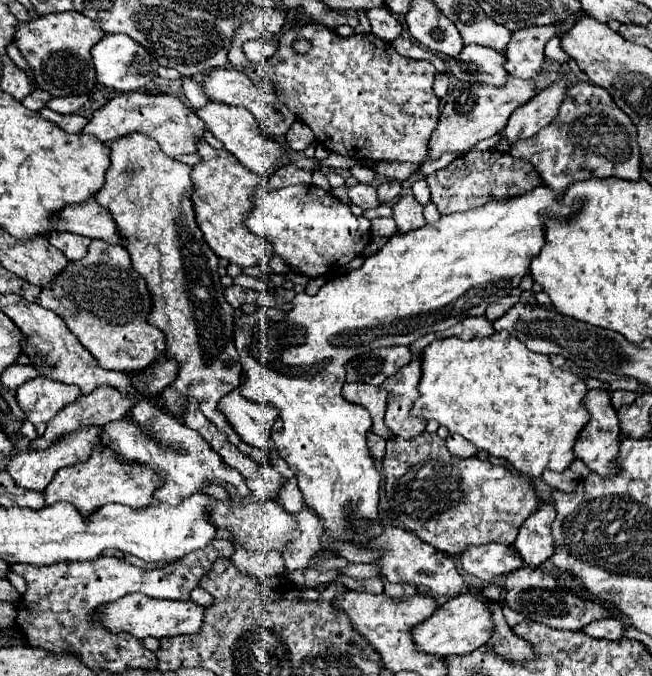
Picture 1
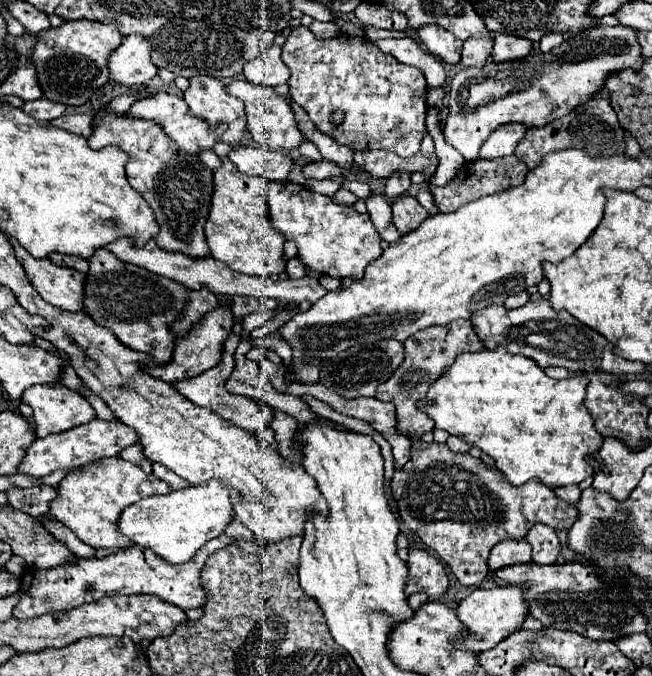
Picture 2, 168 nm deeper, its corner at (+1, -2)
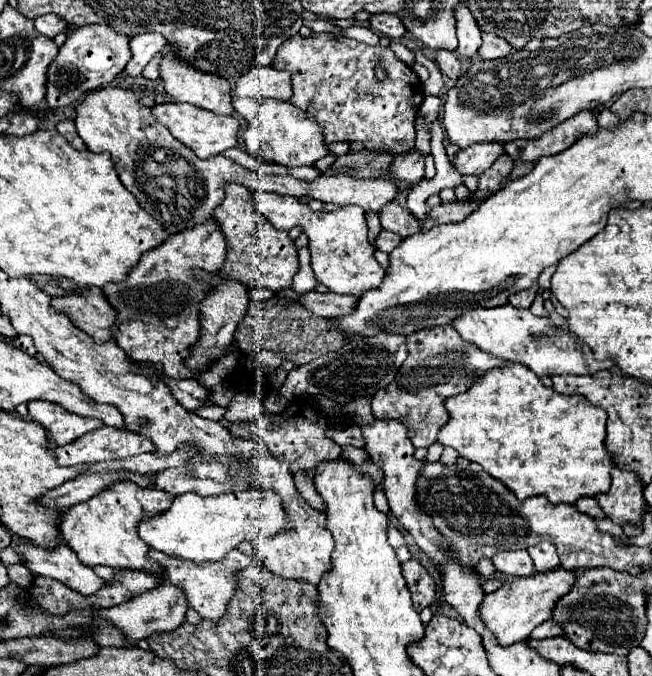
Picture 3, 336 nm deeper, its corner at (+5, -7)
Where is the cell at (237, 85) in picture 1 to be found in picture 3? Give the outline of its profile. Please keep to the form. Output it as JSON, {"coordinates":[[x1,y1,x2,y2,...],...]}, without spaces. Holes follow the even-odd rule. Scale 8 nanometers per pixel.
{"coordinates":[[236,98,232,106,248,122,248,128,244,132,244,142,248,148,246,152,260,162,274,162,282,166,312,166,330,152,318,122,310,120,290,102,280,102,280,100,260,102,260,100]]}

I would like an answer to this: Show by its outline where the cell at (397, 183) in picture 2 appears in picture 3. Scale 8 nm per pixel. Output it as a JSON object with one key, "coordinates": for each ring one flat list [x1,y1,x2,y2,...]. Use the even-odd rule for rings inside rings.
{"coordinates":[[414,148,410,152,398,154,392,162,392,174,408,184,418,184,424,178,424,156]]}

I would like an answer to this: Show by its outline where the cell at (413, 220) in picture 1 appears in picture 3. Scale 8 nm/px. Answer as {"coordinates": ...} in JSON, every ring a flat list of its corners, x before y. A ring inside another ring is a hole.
{"coordinates":[[396,202,386,204,386,206,378,212,378,216,380,216,380,224,382,224,384,230,396,232,396,234,400,234,402,238,408,238,408,236,412,236,412,234,416,234,416,232,420,230,418,220,416,220,406,208,402,208,402,206,396,204]]}

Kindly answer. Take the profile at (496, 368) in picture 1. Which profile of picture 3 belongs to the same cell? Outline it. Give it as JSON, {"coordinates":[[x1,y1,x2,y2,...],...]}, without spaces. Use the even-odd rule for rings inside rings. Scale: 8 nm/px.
{"coordinates":[[508,362,502,368,486,372,468,392,446,400,450,420,440,428,438,442,450,446,460,458,476,462,492,478,500,480,518,500,546,496,552,504,576,504,578,498,594,498,610,488,610,470,614,458,606,450,606,410,590,404,584,396,564,396,546,388,540,378,522,364]]}

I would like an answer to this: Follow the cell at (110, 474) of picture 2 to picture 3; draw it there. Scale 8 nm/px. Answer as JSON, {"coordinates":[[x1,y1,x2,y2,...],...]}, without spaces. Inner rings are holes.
{"coordinates":[[118,482,106,488,106,492,100,492,100,496,70,506,62,514,60,532,66,546,70,546,70,550,78,554,78,560,88,568,110,566,114,570,142,570,162,576,164,570,160,564,148,556,150,546,138,536,138,524,144,518,166,512,170,504,172,496,158,488,138,488,130,482]]}

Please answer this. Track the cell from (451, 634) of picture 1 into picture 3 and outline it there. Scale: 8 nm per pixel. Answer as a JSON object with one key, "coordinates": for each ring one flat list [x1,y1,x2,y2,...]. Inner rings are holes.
{"coordinates":[[558,566,556,570,546,572,546,574,536,572,528,578,506,580,496,592,492,592,484,598,484,602,480,606,482,622,494,632,494,636,498,638,498,642,502,646,510,646,514,642,526,640,536,626,550,620,556,602,562,596,566,596,572,590,572,586,574,586,574,572,566,570,562,566]]}

